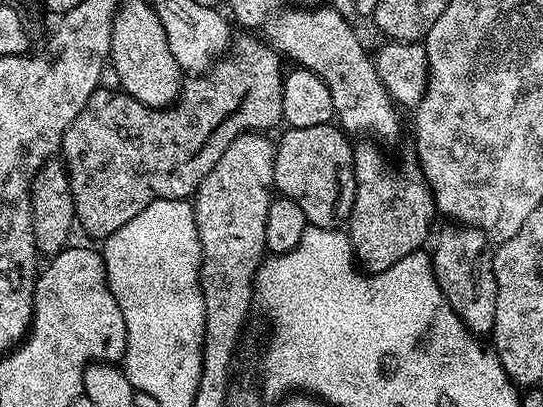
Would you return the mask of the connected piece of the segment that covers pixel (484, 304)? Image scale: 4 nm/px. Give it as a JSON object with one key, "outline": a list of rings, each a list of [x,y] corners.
{"outline":[[[473,227],[446,229],[433,242],[434,274],[444,291],[446,302],[456,311],[458,318],[475,335],[493,334],[496,319],[496,275],[494,249],[486,234]]]}

